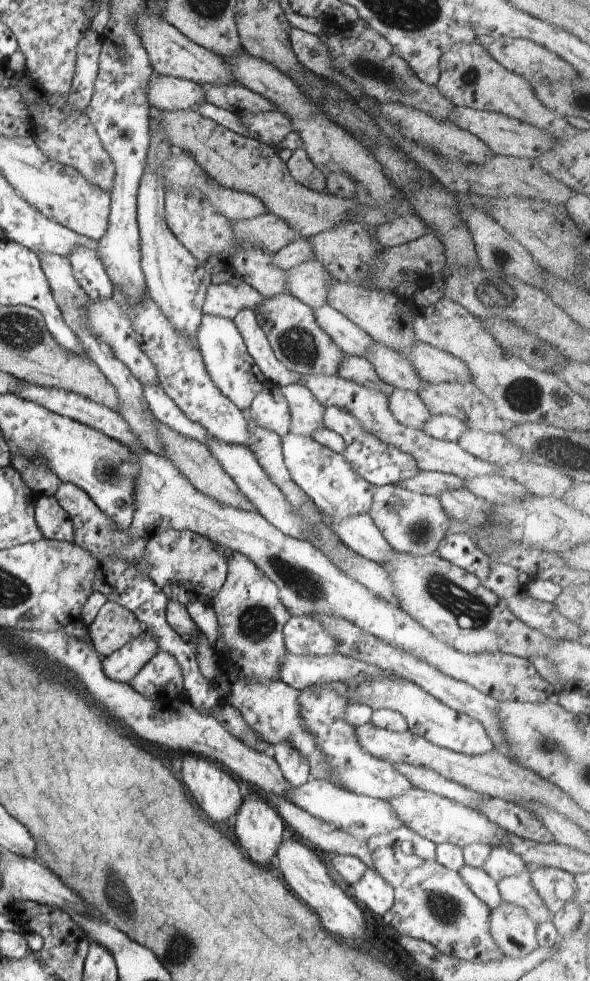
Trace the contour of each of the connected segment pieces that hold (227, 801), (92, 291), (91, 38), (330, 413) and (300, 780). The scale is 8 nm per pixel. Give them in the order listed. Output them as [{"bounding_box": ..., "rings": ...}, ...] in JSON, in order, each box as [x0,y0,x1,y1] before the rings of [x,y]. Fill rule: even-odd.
[{"bounding_box":[180,754,243,822],"rings":[[[188,754],[184,758],[184,762],[182,762],[180,774],[182,774],[182,782],[190,790],[192,798],[196,800],[196,804],[204,810],[204,814],[210,820],[226,822],[230,816],[234,816],[235,812],[238,812],[243,800],[238,783],[230,773],[213,761],[208,760],[208,758]]]},{"bounding_box":[67,246,113,302],"rings":[[[80,246],[72,250],[72,254],[68,254],[67,258],[72,264],[78,284],[86,292],[90,301],[102,302],[112,298],[113,284],[96,250]]]},{"bounding_box":[71,30,101,92],"rings":[[[86,30],[84,38],[78,44],[76,56],[75,74],[71,92],[82,92],[82,90],[94,90],[95,80],[99,73],[99,56],[101,53],[100,35]]]},{"bounding_box":[322,406,420,487],"rings":[[[338,406],[327,407],[322,424],[342,436],[346,448],[344,448],[344,453],[341,455],[346,458],[346,462],[352,466],[356,473],[375,487],[395,485],[398,482],[410,480],[420,470],[410,453],[404,452],[396,446],[390,446],[390,444],[382,442],[376,435],[370,434],[368,430],[362,428],[362,424],[348,410],[342,410]]]},{"bounding_box":[271,740,310,787],"rings":[[[282,740],[274,744],[271,755],[280,766],[285,780],[293,787],[302,786],[310,778],[310,762],[300,754],[298,748],[294,748],[292,742]]]}]

